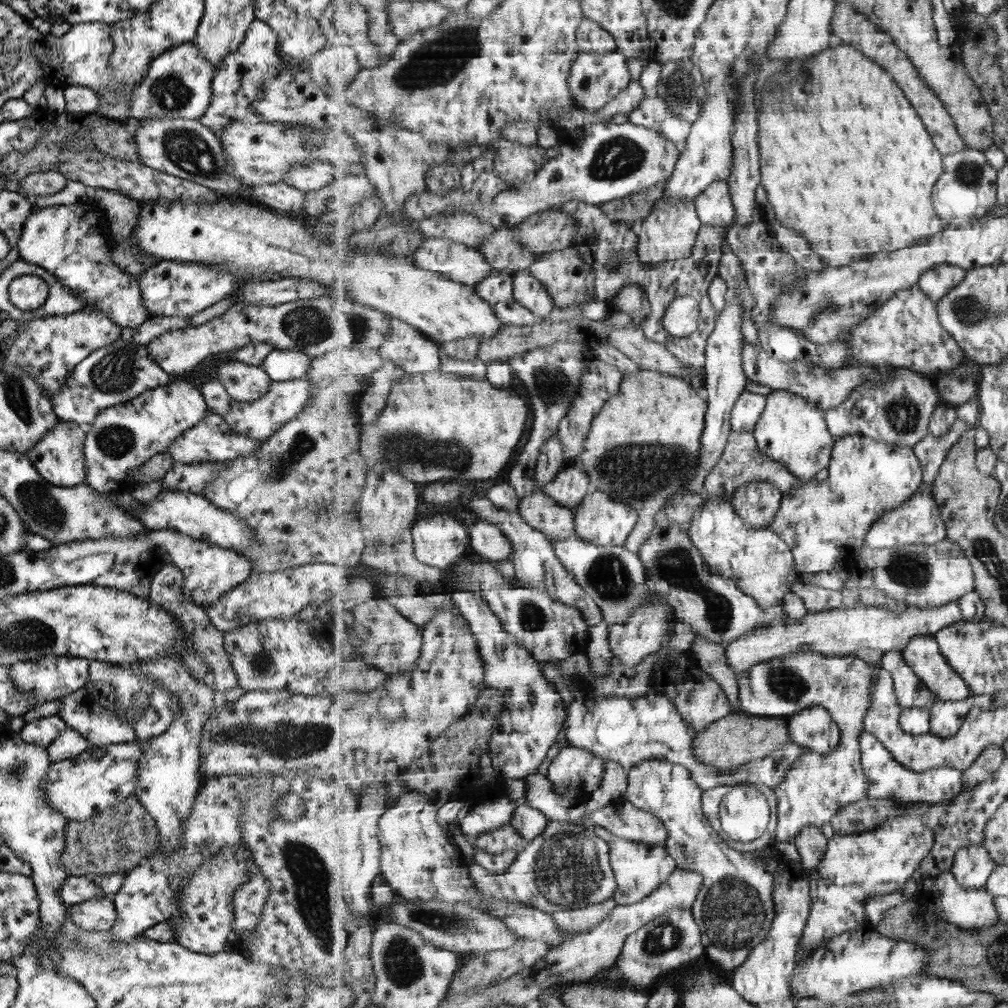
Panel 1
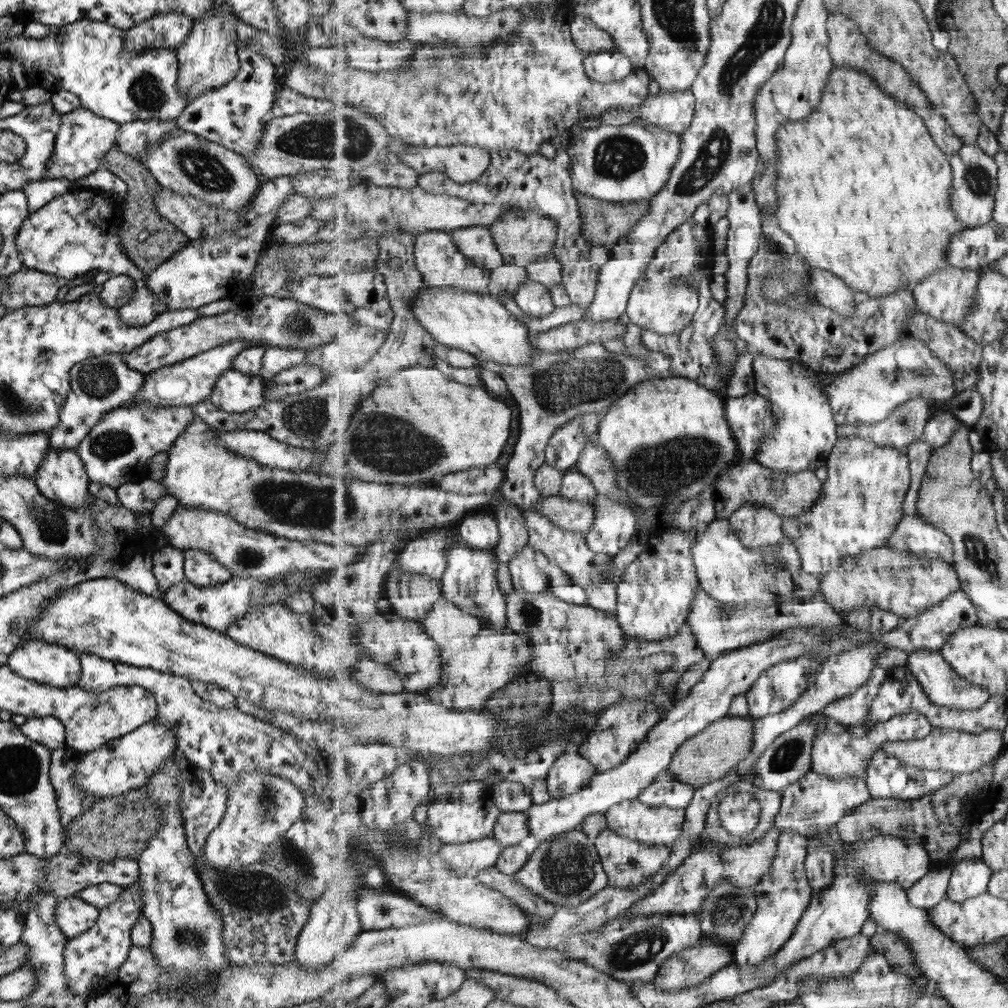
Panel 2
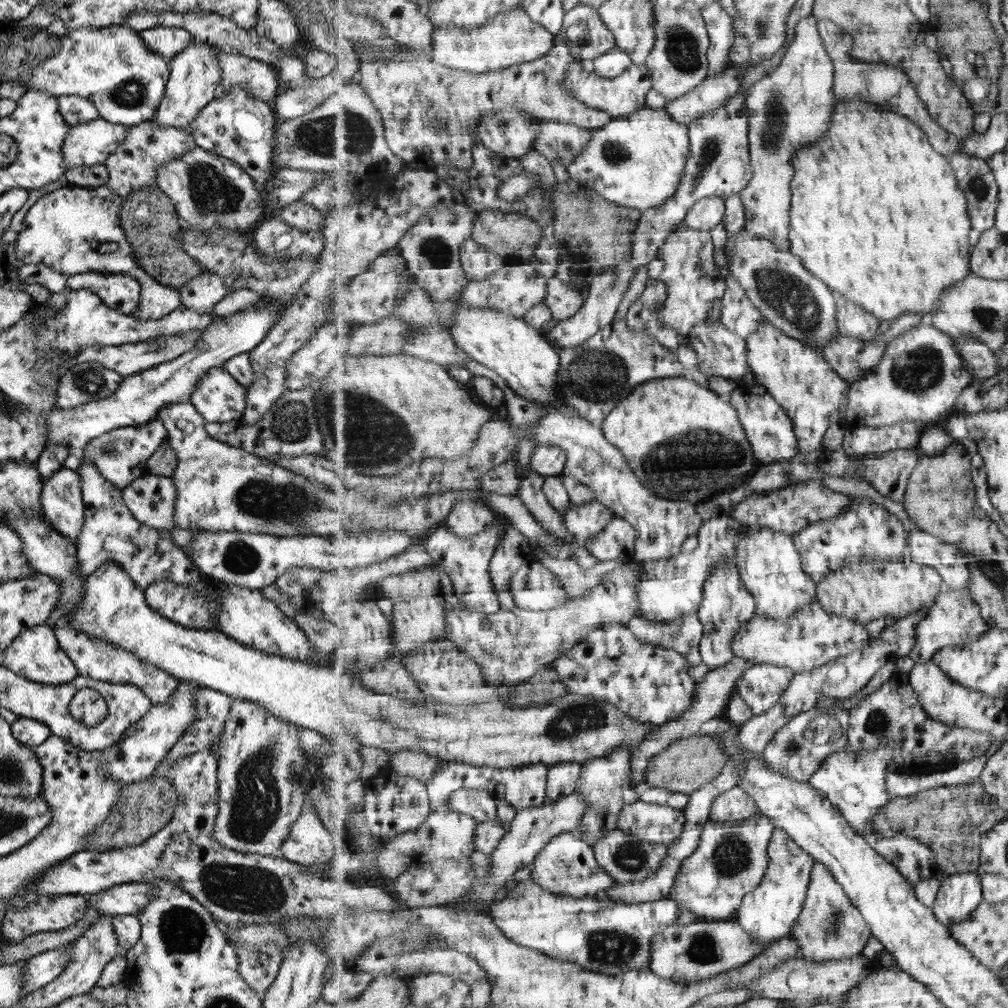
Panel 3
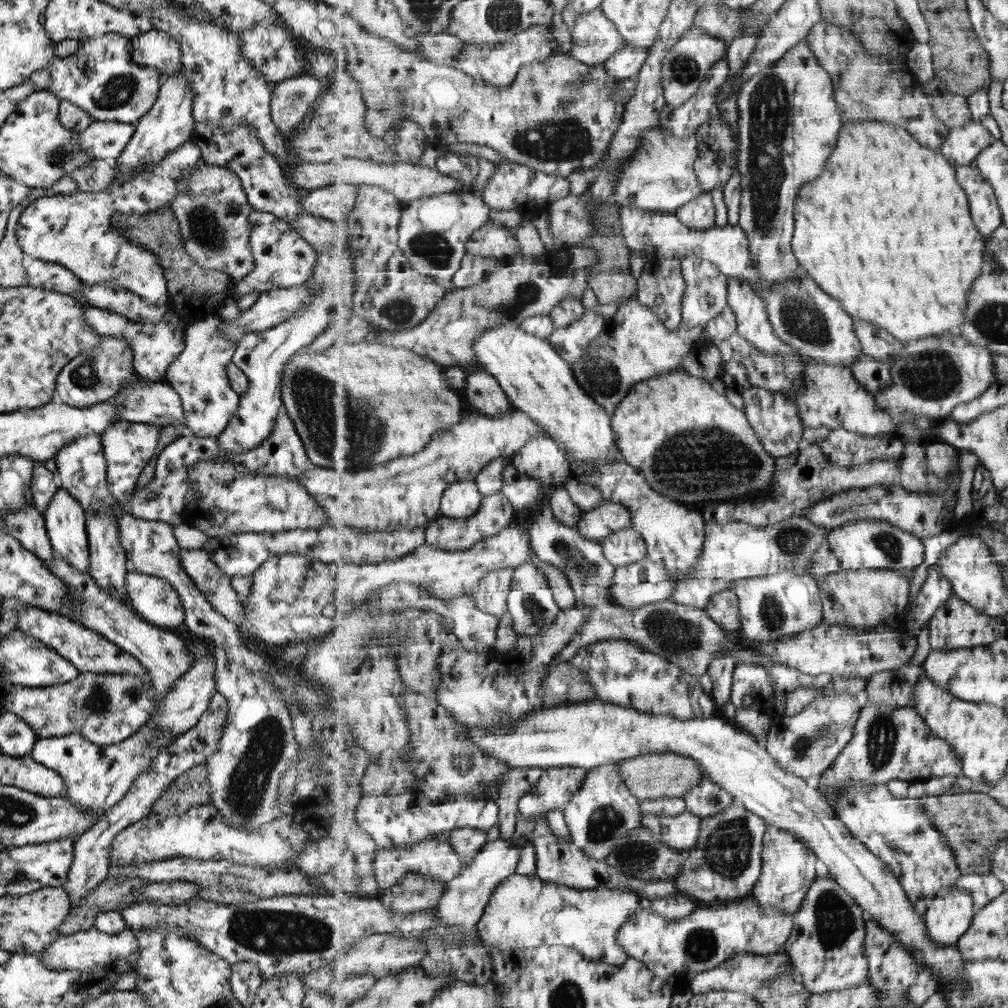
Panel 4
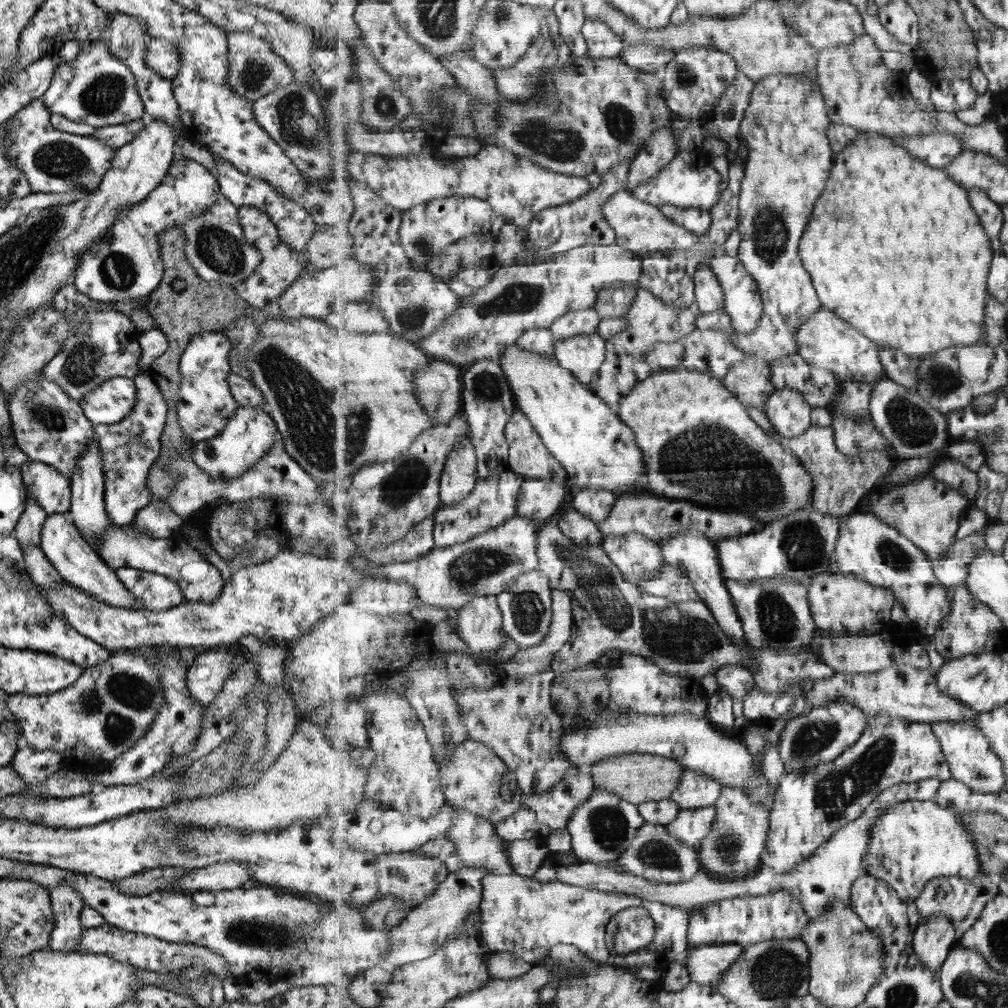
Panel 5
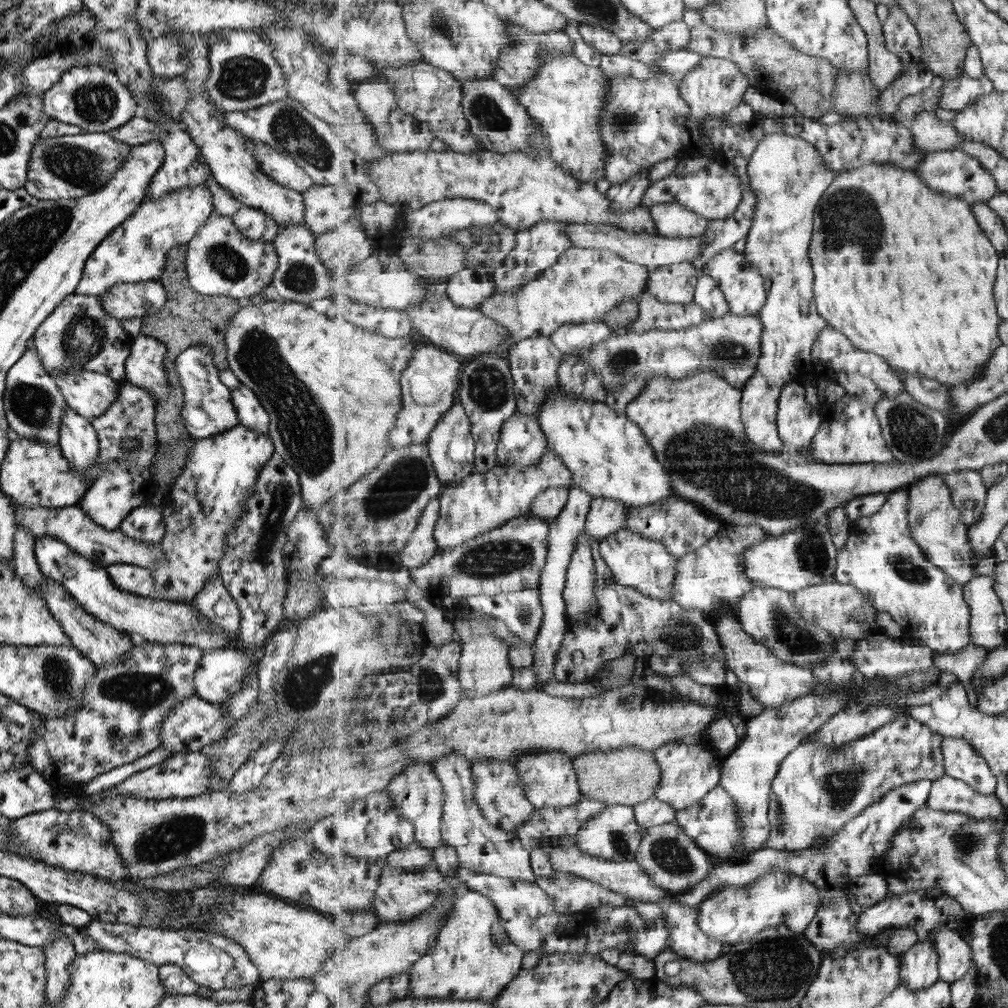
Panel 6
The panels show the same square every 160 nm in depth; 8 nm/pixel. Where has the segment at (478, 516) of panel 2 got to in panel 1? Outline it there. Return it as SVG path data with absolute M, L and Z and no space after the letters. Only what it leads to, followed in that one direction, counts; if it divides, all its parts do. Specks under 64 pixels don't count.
M477 520L469 531L471 554L495 562L511 559L514 551L511 539L496 524Z

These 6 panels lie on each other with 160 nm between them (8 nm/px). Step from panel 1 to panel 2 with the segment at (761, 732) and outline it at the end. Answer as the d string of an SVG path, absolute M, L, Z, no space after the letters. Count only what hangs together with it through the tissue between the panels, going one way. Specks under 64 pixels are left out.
M727 716L710 724L703 732L687 739L674 754L667 771L673 777L696 788L720 781L743 759L749 756L754 743L754 718Z

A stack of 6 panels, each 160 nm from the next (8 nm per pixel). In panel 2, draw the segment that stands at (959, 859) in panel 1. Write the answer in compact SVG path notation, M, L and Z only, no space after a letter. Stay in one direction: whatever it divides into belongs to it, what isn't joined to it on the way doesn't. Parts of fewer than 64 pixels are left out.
M983 858L963 859L954 865L946 898L955 903L988 893L988 885L994 871Z

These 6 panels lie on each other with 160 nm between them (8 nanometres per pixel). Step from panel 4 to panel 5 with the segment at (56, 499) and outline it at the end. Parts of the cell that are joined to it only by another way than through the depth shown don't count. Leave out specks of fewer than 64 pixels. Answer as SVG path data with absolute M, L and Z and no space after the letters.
M67 511L54 512L45 517L37 545L62 580L71 586L113 608L136 608L136 602L132 599L130 592L119 582L113 569L97 556L87 540L81 536L74 523L69 520Z

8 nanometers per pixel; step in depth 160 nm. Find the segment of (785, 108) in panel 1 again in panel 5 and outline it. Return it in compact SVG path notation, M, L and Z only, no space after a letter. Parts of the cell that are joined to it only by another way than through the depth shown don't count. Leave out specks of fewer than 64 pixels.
M864 131L862 138L851 143L845 151L835 156L832 175L828 180L826 190L823 191L822 198L818 200L810 216L810 224L800 244L800 254L803 264L814 281L814 287L818 292L818 297L822 300L822 306L836 312L843 320L850 322L874 344L876 343L883 349L887 346L887 349L903 351L909 357L921 360L925 355L935 355L950 347L986 344L984 326L986 326L986 304L990 296L988 279L994 260L991 239L979 215L975 212L969 191L954 182L945 168L935 168L928 162L915 158L907 149L897 145L891 135Z

